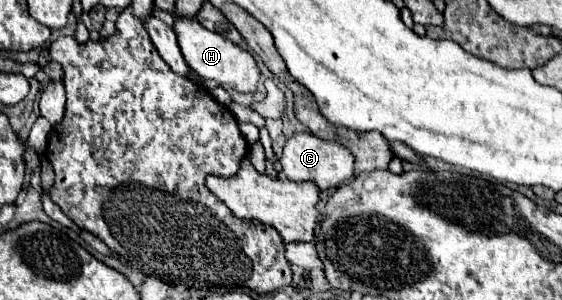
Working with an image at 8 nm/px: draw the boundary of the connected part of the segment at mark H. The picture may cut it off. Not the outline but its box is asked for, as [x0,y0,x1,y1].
[175,18,261,94]

